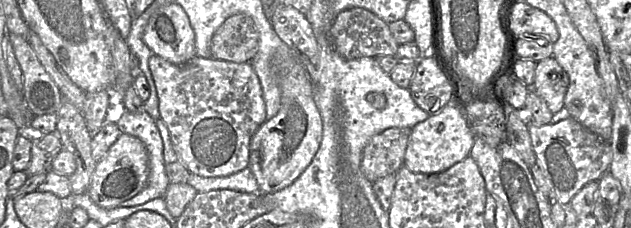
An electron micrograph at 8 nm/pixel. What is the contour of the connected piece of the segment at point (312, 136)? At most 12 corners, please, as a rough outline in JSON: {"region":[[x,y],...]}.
{"region":[[286,43],[272,56],[278,113],[250,142],[259,193],[291,185],[319,149],[313,83]]}

